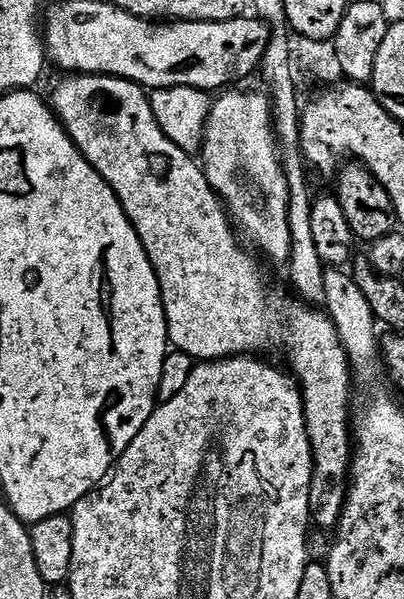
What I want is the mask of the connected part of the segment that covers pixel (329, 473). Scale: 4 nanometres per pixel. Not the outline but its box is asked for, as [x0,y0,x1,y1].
[50,75,354,503]

